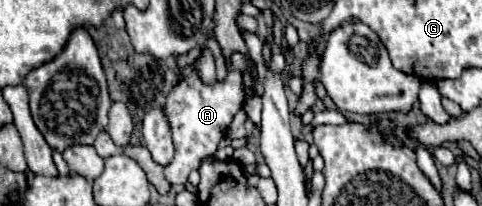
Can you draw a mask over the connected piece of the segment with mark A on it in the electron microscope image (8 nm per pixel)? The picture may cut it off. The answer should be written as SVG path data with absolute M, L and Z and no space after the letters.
M234 52L226 60L226 70L228 76L226 80L216 84L204 84L198 76L198 72L192 72L184 76L176 86L166 96L164 104L164 114L168 116L172 140L174 140L174 158L168 166L164 166L164 176L166 180L172 180L172 184L186 184L188 174L200 166L200 160L204 156L210 156L216 152L220 138L226 136L228 124L232 122L234 114L244 106L246 100L246 88L244 88L244 72L252 70L252 88L258 82L258 72L256 72L256 62L250 58L250 54Z

